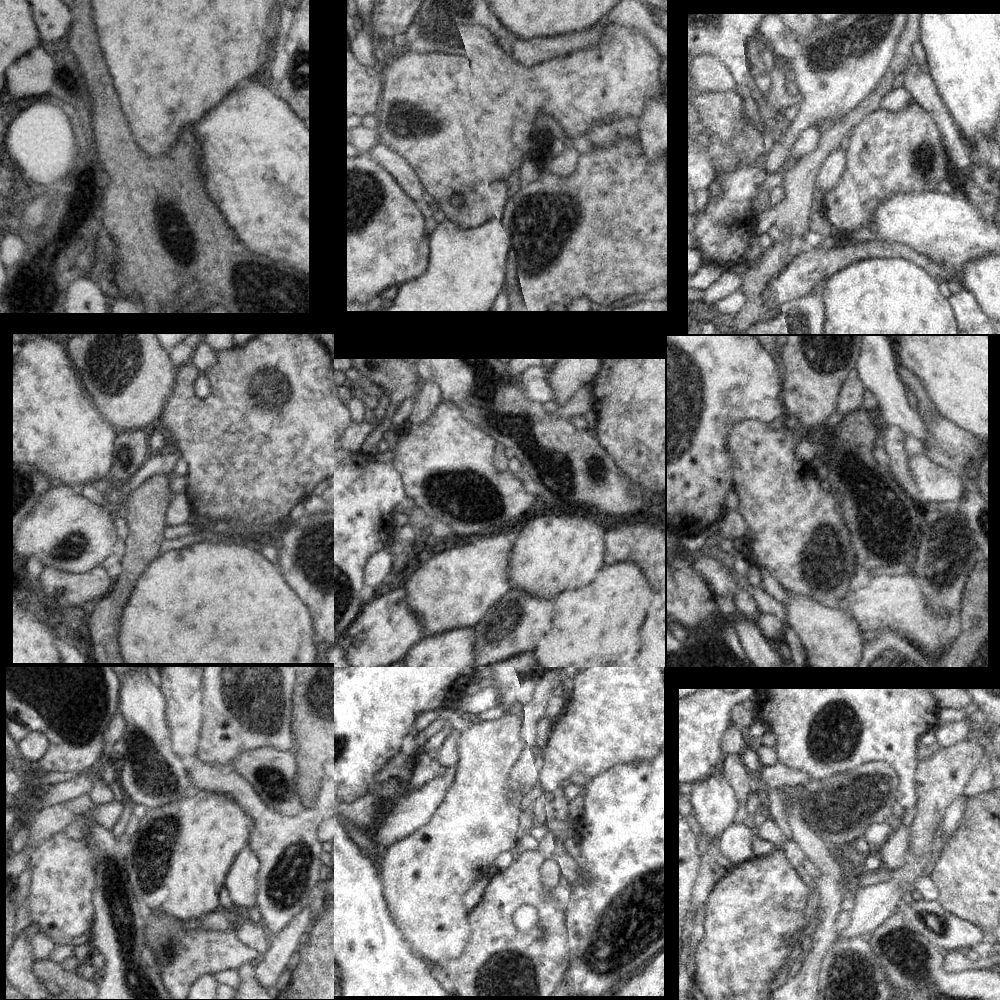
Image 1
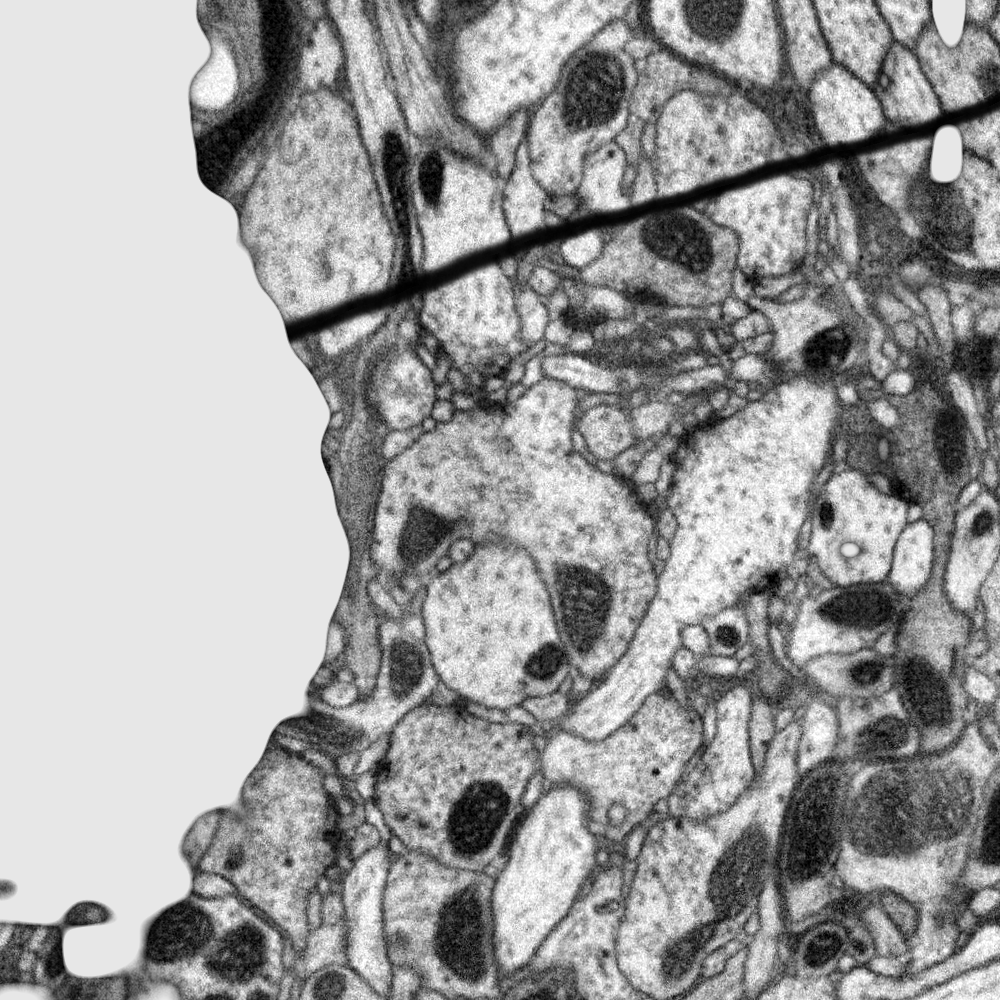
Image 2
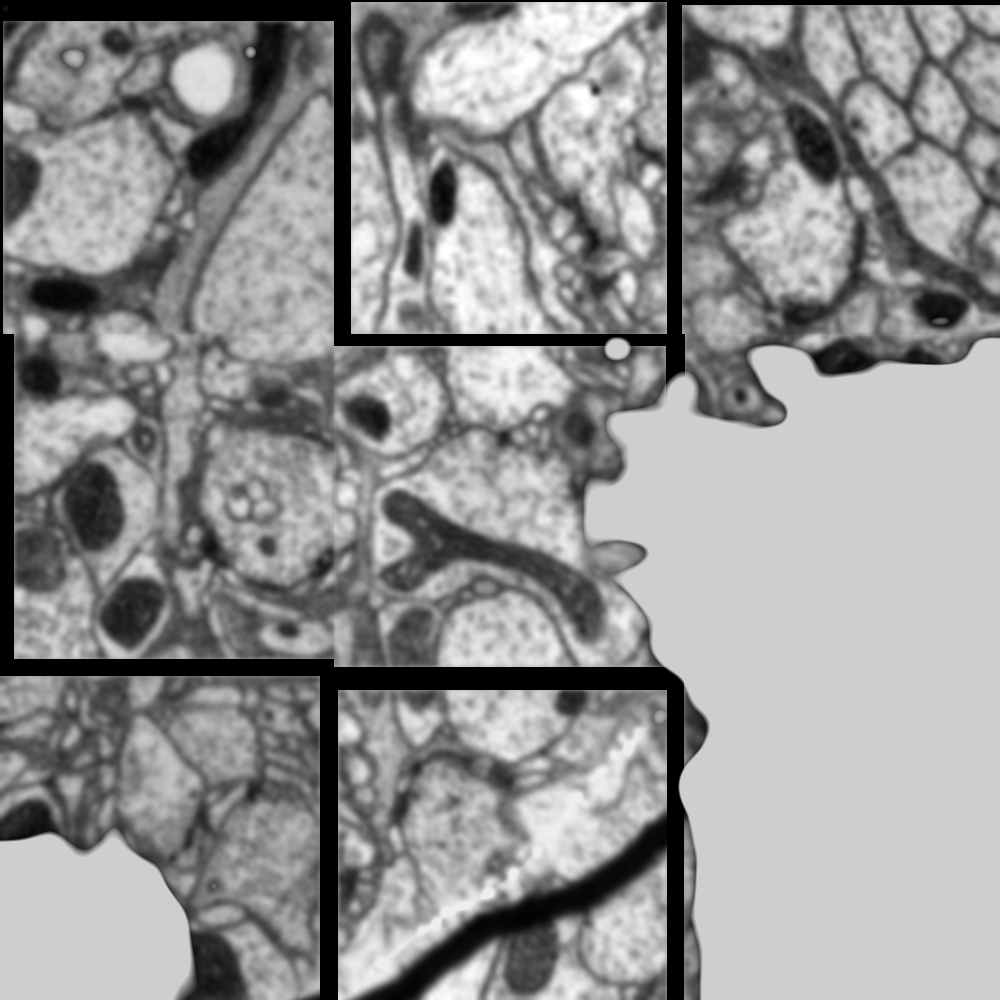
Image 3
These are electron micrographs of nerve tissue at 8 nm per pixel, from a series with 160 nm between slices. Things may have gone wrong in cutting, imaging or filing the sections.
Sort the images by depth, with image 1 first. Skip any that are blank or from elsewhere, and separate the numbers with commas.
1, 3, 2

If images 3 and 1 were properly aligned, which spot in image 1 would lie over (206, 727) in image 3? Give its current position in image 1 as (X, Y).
(971, 910)

